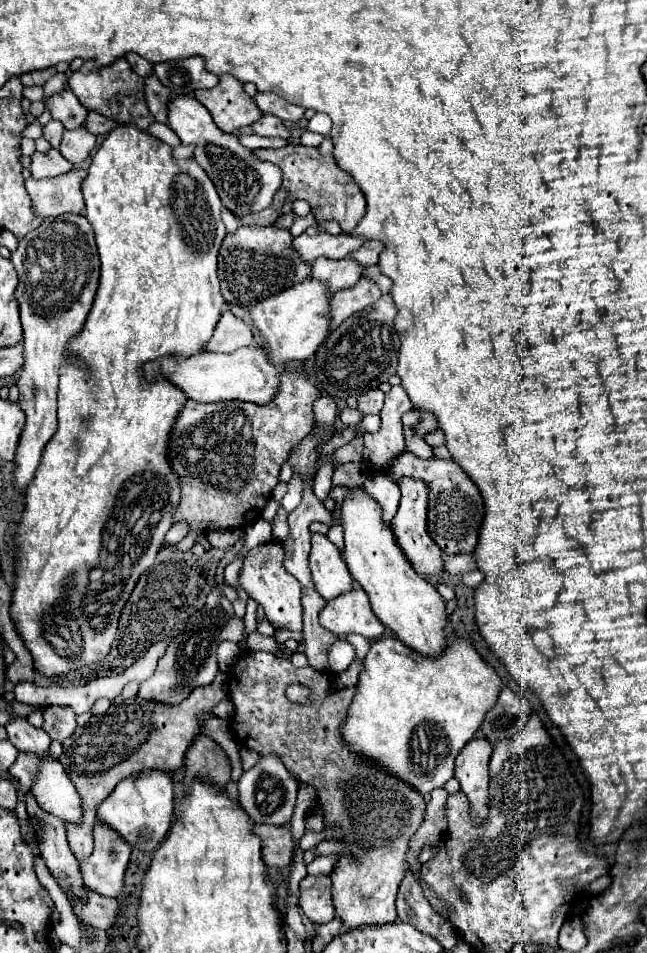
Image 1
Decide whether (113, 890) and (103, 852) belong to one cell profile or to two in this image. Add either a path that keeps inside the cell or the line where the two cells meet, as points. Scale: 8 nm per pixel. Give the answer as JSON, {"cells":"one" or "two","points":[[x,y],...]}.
{"cells":"one","points":[[108,871]]}

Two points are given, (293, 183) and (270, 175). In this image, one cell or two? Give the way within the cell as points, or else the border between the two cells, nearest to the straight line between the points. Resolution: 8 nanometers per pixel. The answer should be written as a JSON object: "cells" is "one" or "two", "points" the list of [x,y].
{"cells":"two","points":[[239,217],[241,214],[257,213],[262,209],[267,209],[272,204],[274,195],[283,181],[281,169],[277,165],[260,161],[253,152]]}

